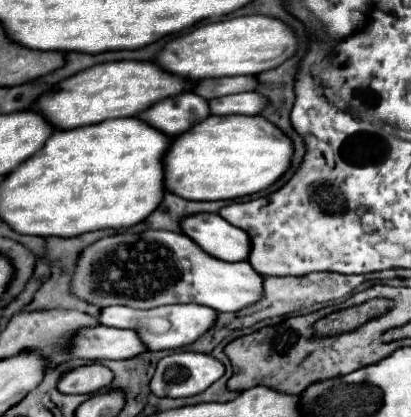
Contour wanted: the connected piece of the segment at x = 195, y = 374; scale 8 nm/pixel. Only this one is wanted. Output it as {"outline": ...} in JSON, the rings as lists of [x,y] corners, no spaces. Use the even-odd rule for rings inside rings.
{"outline":[[[180,351],[158,361],[150,389],[158,397],[190,397],[224,375],[224,365],[206,353]]]}

